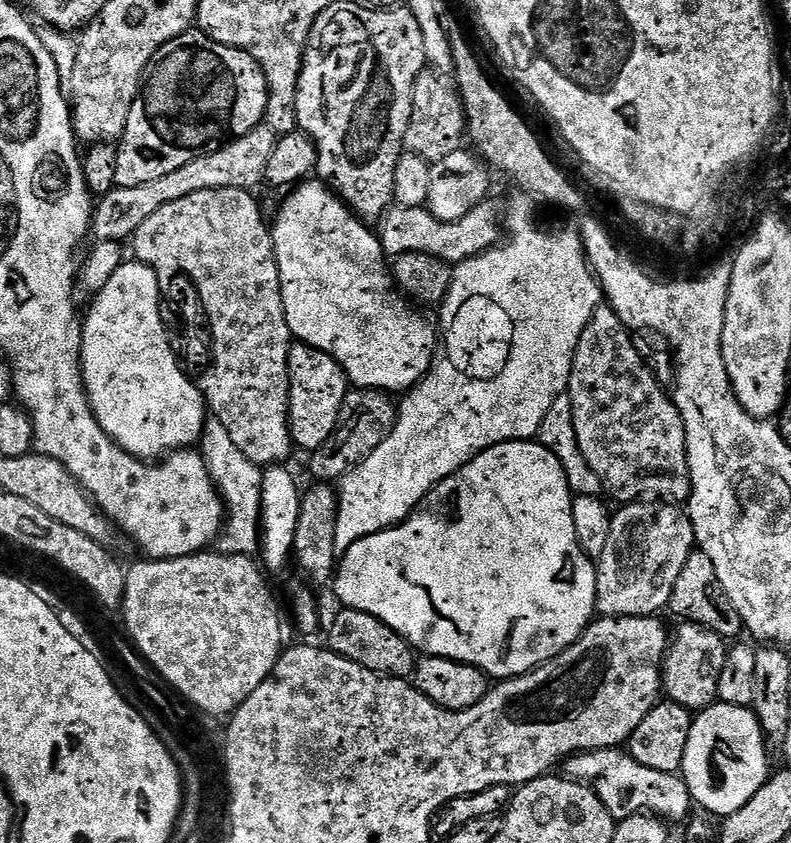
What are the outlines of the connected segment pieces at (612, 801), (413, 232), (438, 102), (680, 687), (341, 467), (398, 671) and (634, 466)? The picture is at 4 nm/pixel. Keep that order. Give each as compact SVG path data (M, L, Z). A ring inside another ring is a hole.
M603 748L597 752L582 752L579 756L569 756L562 768L567 779L578 780L591 786L617 822L641 814L659 816L665 822L684 822L689 819L688 811L694 808L694 801L688 793L688 783L684 781L683 775L650 770L650 766L642 766L642 762L638 762L620 748Z
M485 202L479 204L466 218L458 218L458 222L442 222L434 218L427 207L401 208L393 206L388 209L383 217L384 229L379 229L380 243L384 245L385 253L395 258L407 252L421 252L422 254L434 254L434 258L442 258L453 266L463 260L469 260L480 256L483 252L489 252L497 247L502 240L502 208L501 205Z
M425 70L418 74L414 82L414 98L412 99L412 117L406 130L404 146L407 151L426 158L429 164L437 164L446 154L461 151L469 131L468 114L465 111L461 94L454 87L453 81L443 80L436 70Z
M684 622L679 626L681 628L677 632L675 629L668 655L664 658L663 691L667 699L673 700L678 706L695 714L720 700L719 676L722 674L723 667L726 666L730 648L725 637L700 624Z
M361 388L349 391L348 397L342 402L340 420L336 424L335 434L317 452L311 453L310 460L312 460L312 472L316 475L315 479L320 482L343 480L363 460L370 458L370 454L374 454L374 450L378 450L378 446L382 446L382 442L386 442L386 438L390 438L396 425L397 415L397 401L389 393L379 392L377 388Z
M341 607L340 613L332 620L332 629L328 632L327 647L350 662L358 662L358 666L366 666L366 670L374 670L383 676L393 676L399 680L408 680L416 675L417 649L411 642L402 638L386 622L374 618L374 614L366 614L362 610Z
M601 306L590 318L586 330L582 330L582 338L578 342L578 350L574 354L572 363L572 373L568 383L567 395L574 406L574 432L578 434L578 446L582 450L582 458L590 462L590 470L598 474L602 482L604 492L612 495L617 500L616 504L623 506L633 504L636 501L645 502L684 502L692 494L692 479L690 478L690 466L688 465L688 447L686 446L686 430L682 422L682 414L676 408L675 399L668 396L660 389L660 384L656 381L654 373L648 369L648 364L644 361L642 353L636 349L636 344L632 341L633 333L624 325L622 318L610 307Z

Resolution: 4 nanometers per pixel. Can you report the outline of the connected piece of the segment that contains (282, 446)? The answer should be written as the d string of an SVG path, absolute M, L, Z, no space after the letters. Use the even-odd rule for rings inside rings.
M223 188L222 190L198 190L198 194L186 194L186 198L178 198L178 202L170 202L170 206L162 206L151 218L146 218L142 226L130 241L130 247L136 251L135 259L142 264L148 264L152 268L155 264L160 264L160 268L188 268L196 280L200 280L200 288L204 288L204 300L208 300L208 312L212 312L212 320L216 320L216 361L207 365L203 369L204 377L198 380L198 387L204 393L205 405L211 415L222 426L226 426L230 438L234 441L234 446L250 458L250 462L261 466L283 465L291 452L294 452L292 443L292 430L288 425L288 411L290 410L290 374L288 373L288 355L294 343L294 337L290 326L286 322L286 310L282 302L282 286L280 285L280 275L278 274L278 262L276 261L276 251L272 241L272 229L269 221L264 221L264 212L260 209L258 201L252 197L253 193L247 188Z

